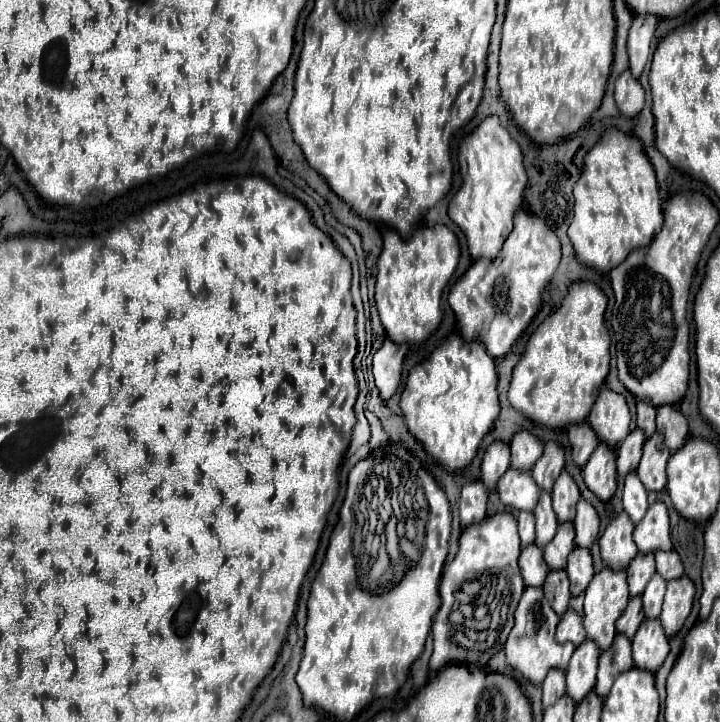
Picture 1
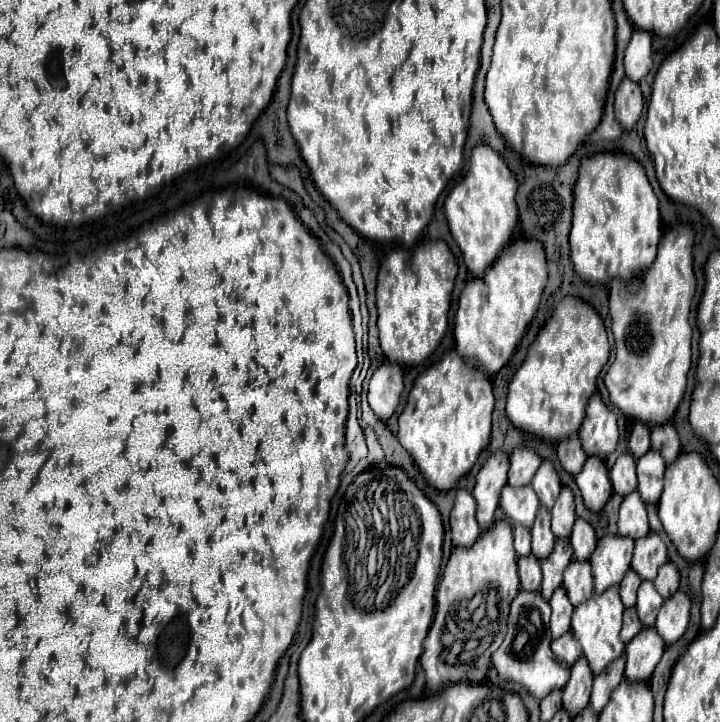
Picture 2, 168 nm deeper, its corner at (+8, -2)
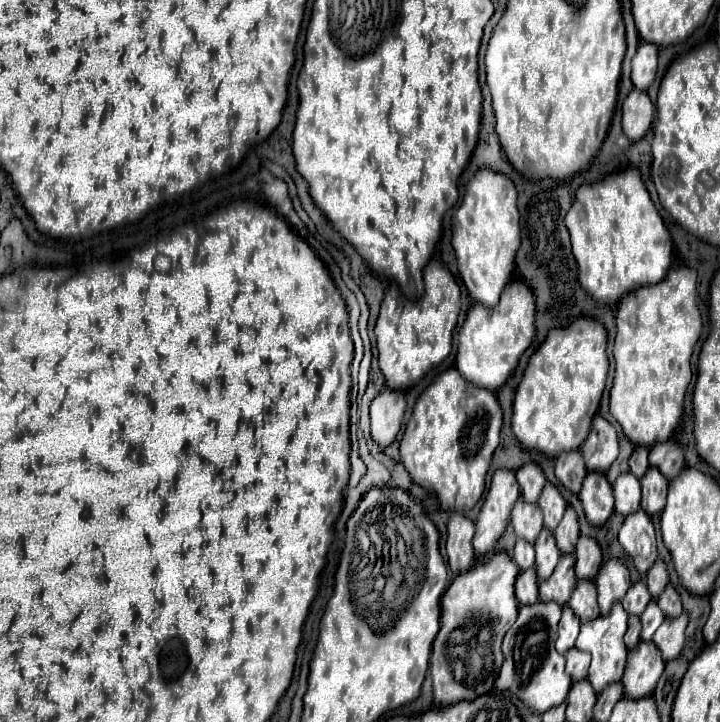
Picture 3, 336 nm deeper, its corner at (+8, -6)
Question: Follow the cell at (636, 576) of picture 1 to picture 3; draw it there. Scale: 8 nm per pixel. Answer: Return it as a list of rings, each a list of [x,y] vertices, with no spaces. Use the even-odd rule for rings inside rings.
[[[637,580],[637,582],[629,588],[629,592],[625,594],[625,598],[623,598],[621,604],[623,604],[623,608],[627,610],[627,614],[641,616],[649,602],[651,602],[651,594],[649,594],[649,590],[647,590],[645,580]]]

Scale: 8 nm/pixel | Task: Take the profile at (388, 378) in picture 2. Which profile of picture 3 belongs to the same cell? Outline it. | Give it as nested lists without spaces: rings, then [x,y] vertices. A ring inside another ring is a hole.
[[[385,388],[371,404],[371,438],[379,448],[387,448],[405,416],[405,394]]]

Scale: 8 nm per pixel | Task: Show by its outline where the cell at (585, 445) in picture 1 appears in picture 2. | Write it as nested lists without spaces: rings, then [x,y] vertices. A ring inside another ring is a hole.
[[[569,436],[569,438],[561,440],[557,446],[557,456],[559,456],[561,466],[573,476],[577,476],[581,472],[585,460],[587,460],[587,454],[583,452],[581,440],[577,436]]]

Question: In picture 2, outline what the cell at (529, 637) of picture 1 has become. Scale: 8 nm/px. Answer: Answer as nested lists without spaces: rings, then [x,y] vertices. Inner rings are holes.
[[[521,590],[511,604],[511,614],[507,622],[507,636],[503,644],[493,652],[493,666],[501,678],[523,684],[531,696],[541,700],[553,686],[563,688],[569,680],[569,664],[555,658],[551,652],[551,634],[549,634],[549,602],[541,592]]]

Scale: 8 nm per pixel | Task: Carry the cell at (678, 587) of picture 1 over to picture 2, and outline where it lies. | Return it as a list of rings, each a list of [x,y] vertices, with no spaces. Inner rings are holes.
[[[679,590],[677,594],[673,594],[663,602],[657,614],[655,630],[661,634],[667,646],[683,636],[689,622],[689,610],[691,610],[691,600],[683,590]]]

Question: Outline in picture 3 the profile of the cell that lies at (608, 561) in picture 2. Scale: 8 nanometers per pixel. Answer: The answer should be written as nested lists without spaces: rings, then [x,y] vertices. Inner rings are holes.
[[[611,558],[605,562],[595,578],[597,594],[599,594],[599,606],[601,606],[601,616],[607,616],[611,612],[611,606],[621,602],[625,592],[631,586],[631,570],[627,568],[625,562]]]

